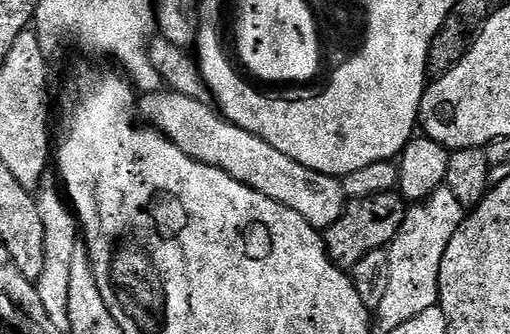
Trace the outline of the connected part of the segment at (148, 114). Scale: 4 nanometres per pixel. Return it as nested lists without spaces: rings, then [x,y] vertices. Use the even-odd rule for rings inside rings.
[[[163,90],[145,93],[137,101],[136,112],[139,117],[143,116],[141,119],[154,131],[162,133],[176,146],[180,146],[188,158],[224,170],[224,174],[264,194],[264,198],[272,198],[272,202],[280,202],[280,206],[296,210],[304,222],[316,229],[330,228],[332,222],[340,218],[342,209],[348,203],[339,177],[320,174],[316,170],[308,170],[308,166],[300,166],[300,162],[288,158],[288,154],[280,154],[280,150],[264,142],[264,138],[236,126],[210,104]]]

